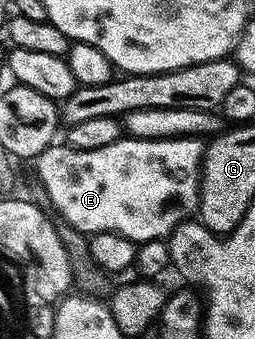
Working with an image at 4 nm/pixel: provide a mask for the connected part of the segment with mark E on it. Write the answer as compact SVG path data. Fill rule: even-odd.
M121 137L114 145L106 145L106 149L89 151L79 151L67 145L53 145L34 160L34 167L52 202L51 210L56 210L72 230L79 231L84 237L103 231L118 233L139 245L155 239L167 240L179 223L199 212L200 167L204 163L205 146L205 140L200 137L154 141Z

